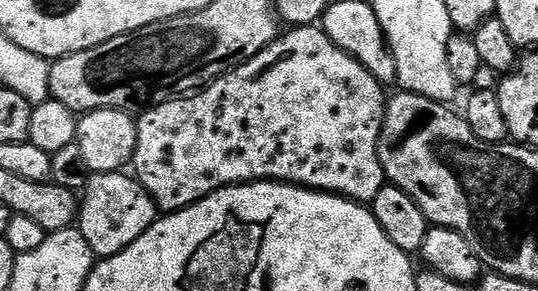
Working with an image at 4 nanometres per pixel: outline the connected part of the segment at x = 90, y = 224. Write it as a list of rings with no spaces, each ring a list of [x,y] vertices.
[[[96,172],[89,177],[86,188],[83,189],[81,203],[77,215],[77,227],[80,229],[88,245],[91,246],[94,257],[100,259],[109,259],[131,244],[136,238],[139,238],[150,228],[157,219],[159,210],[150,195],[136,177],[119,172]]]

